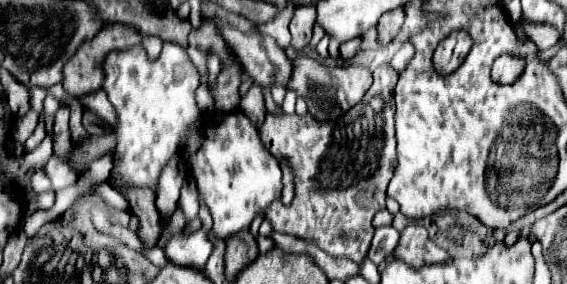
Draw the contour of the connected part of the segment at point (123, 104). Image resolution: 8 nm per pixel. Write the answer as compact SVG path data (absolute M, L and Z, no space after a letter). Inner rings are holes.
M173 42L163 44L163 52L155 62L147 60L141 46L111 52L105 60L103 90L119 116L115 128L117 158L113 170L121 172L127 184L149 186L155 190L165 162L171 156L183 156L197 182L199 198L211 210L213 234L217 238L227 238L247 228L257 212L265 212L265 208L281 196L281 168L265 150L257 128L241 110L225 116L219 126L211 124L211 128L191 130L191 124L201 120L195 104L197 86L197 68L185 50Z

